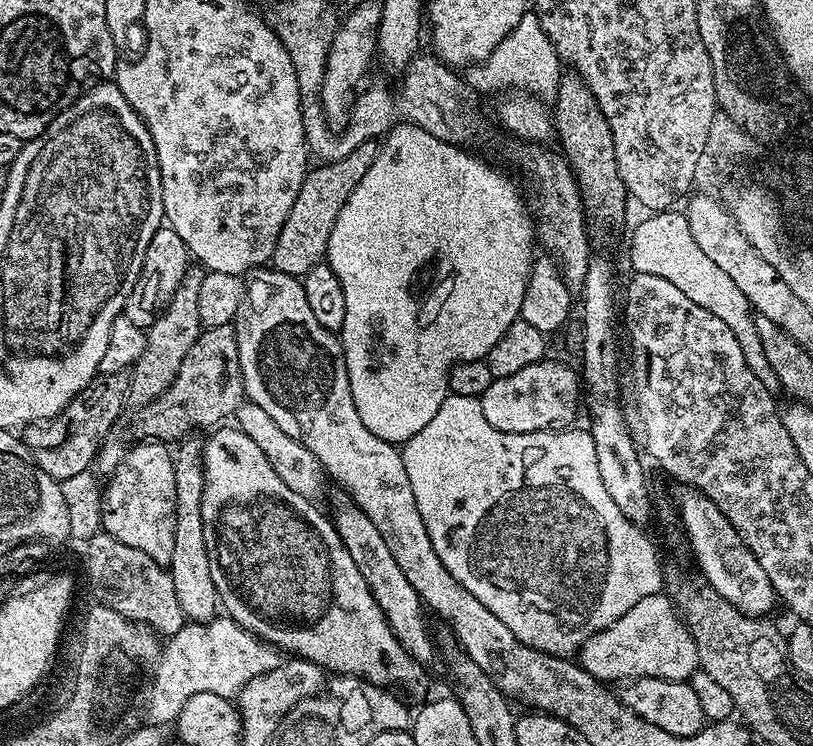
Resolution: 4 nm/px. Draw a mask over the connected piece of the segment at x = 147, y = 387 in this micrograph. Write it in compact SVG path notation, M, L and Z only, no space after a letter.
M199 266L189 267L188 273L182 278L178 290L174 290L168 305L146 330L147 346L133 364L129 375L128 397L131 403L136 403L136 406L143 406L156 400L171 386L183 359L203 331L198 312L198 294L205 273L205 269Z

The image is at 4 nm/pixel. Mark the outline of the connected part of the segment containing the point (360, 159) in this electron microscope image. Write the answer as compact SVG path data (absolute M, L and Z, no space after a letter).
M367 140L356 146L346 157L335 160L334 163L321 163L309 169L303 180L302 190L294 200L290 214L279 232L278 242L275 243L271 265L277 272L290 274L300 278L327 255L330 231L345 204L346 198L353 192L354 187L362 180L366 170L373 165L374 158L380 151L376 140Z

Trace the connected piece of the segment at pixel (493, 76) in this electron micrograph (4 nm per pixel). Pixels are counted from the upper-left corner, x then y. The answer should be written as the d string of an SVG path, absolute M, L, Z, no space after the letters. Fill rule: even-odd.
M535 11L525 12L523 18L498 42L498 46L481 64L471 65L467 69L466 79L468 85L477 93L496 92L505 90L526 92L537 98L555 97L560 77L562 75L562 61L560 55L554 50L550 38L546 38L546 32L542 30L542 22L538 22Z

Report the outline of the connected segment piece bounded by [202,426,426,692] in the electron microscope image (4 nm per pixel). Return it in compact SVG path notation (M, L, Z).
M220 426L211 433L212 437L202 444L204 453L204 493L202 494L202 530L206 534L206 554L210 558L210 578L214 578L216 595L223 611L238 626L242 626L247 632L252 632L259 640L265 640L273 648L284 654L291 654L301 660L314 662L319 668L328 674L341 676L361 676L372 684L381 686L397 686L401 684L408 692L420 692L424 688L425 665L419 664L415 658L402 646L402 642L396 637L394 630L390 628L378 602L374 600L374 594L370 592L370 586L366 586L366 578L362 578L358 566L354 566L354 558L350 558L350 550L342 542L342 538L336 533L336 526L327 515L324 516L315 507L313 501L308 500L302 494L290 490L278 474L274 474L274 466L262 454L262 449L251 438L235 426Z

